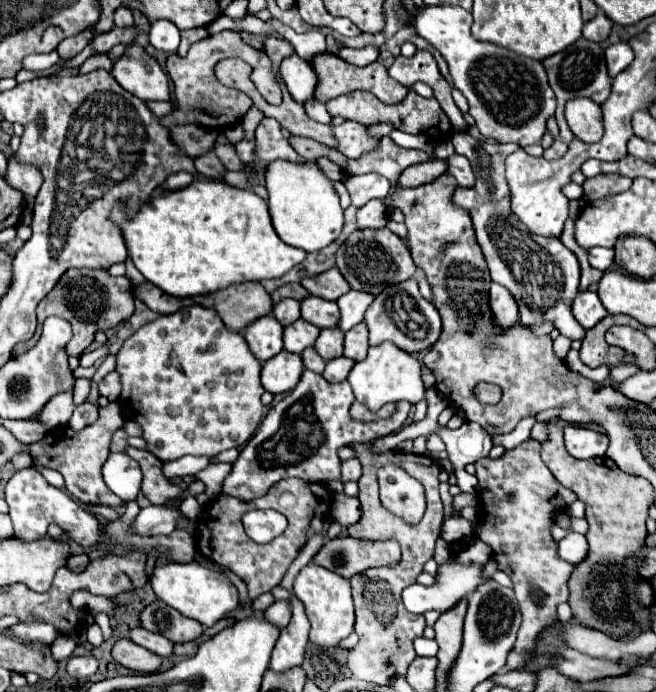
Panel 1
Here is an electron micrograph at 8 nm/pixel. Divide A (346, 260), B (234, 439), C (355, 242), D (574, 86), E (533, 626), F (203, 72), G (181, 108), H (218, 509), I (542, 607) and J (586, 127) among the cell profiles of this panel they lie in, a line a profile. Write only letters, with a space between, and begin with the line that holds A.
A C
B
D
E I
F G
H
J

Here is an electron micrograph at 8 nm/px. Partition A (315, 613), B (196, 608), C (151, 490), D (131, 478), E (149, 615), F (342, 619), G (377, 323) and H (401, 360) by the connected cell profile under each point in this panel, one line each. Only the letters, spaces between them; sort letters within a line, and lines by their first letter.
A F
B
C
D
E
G
H

